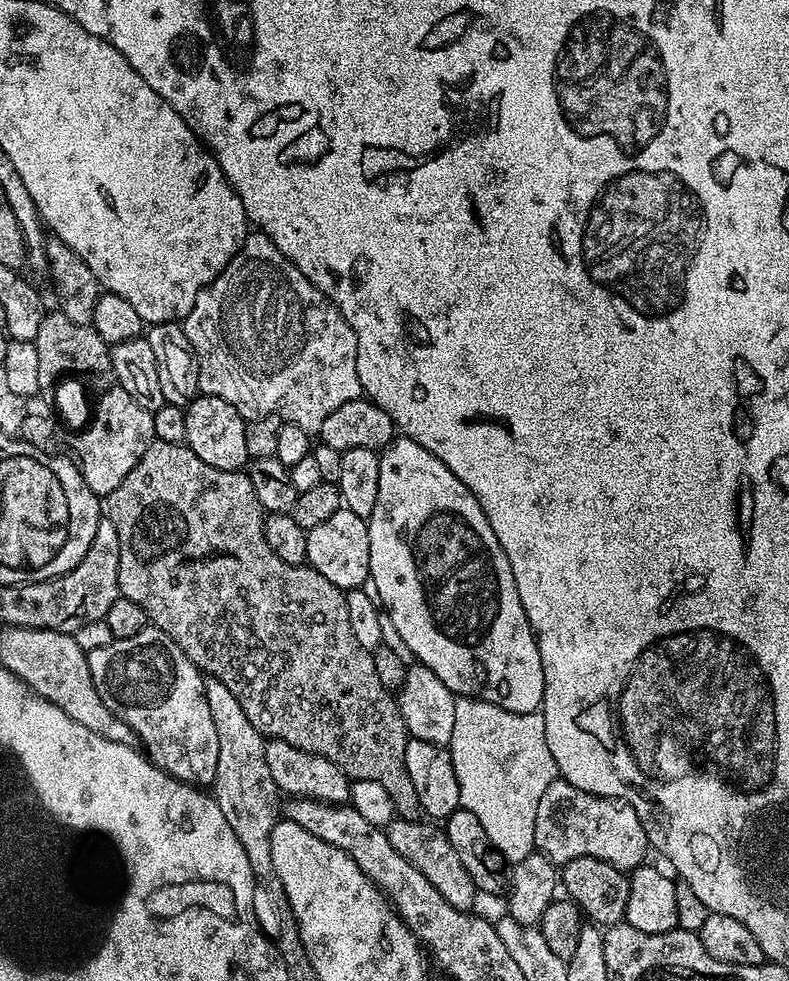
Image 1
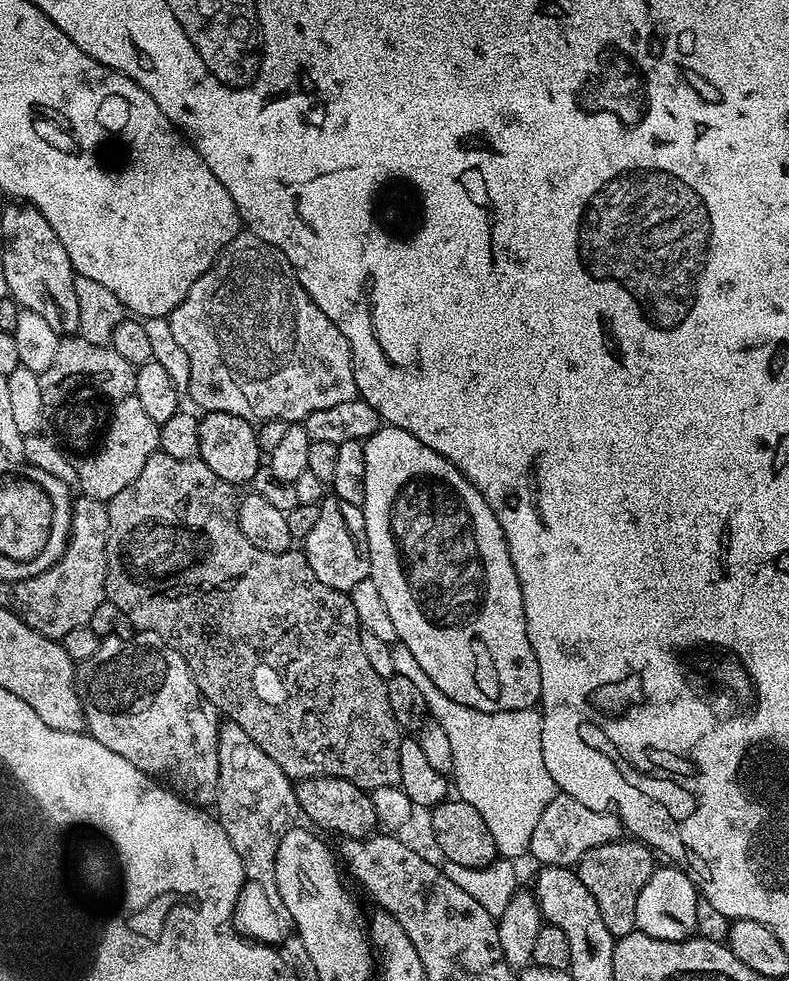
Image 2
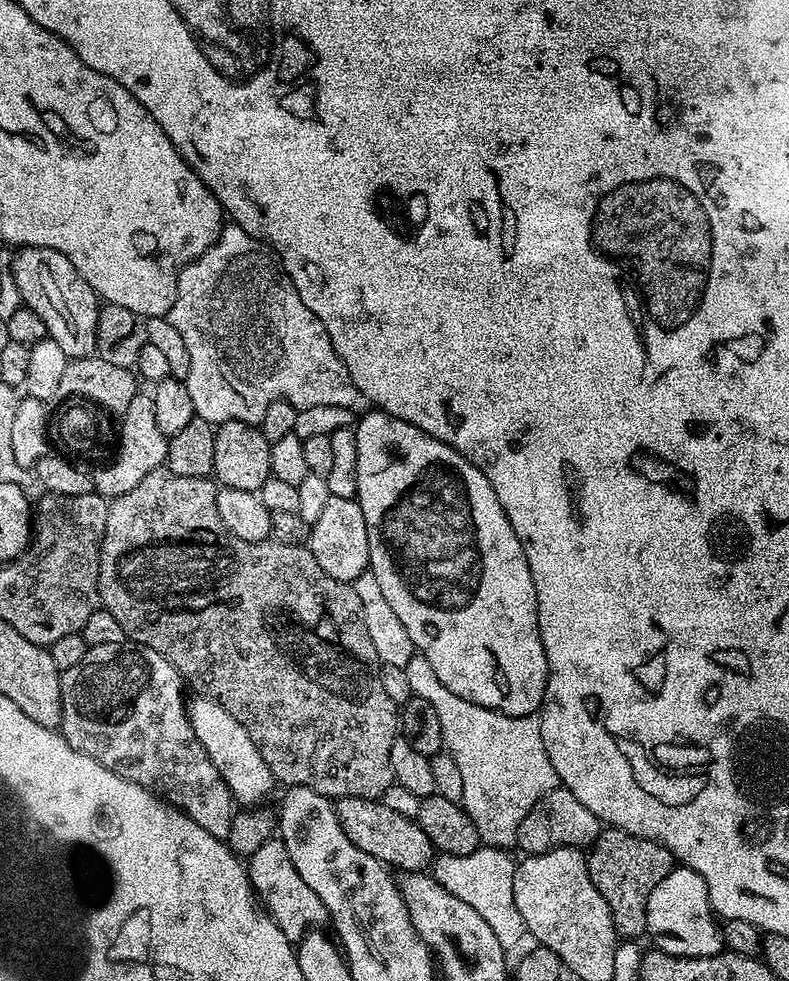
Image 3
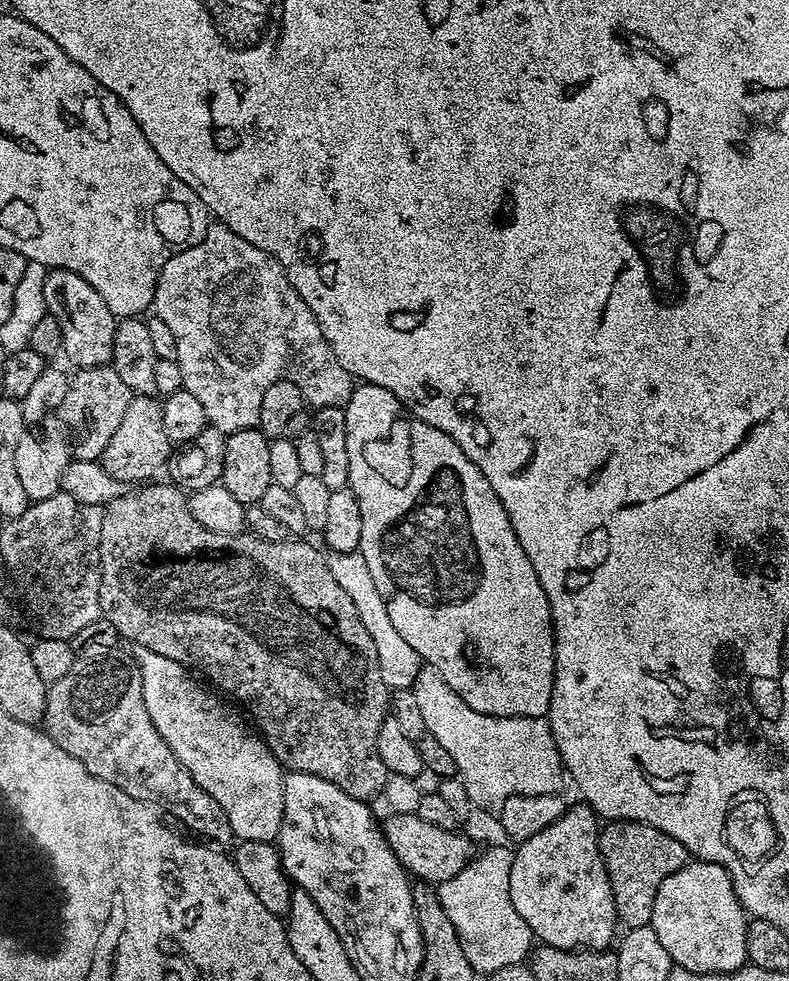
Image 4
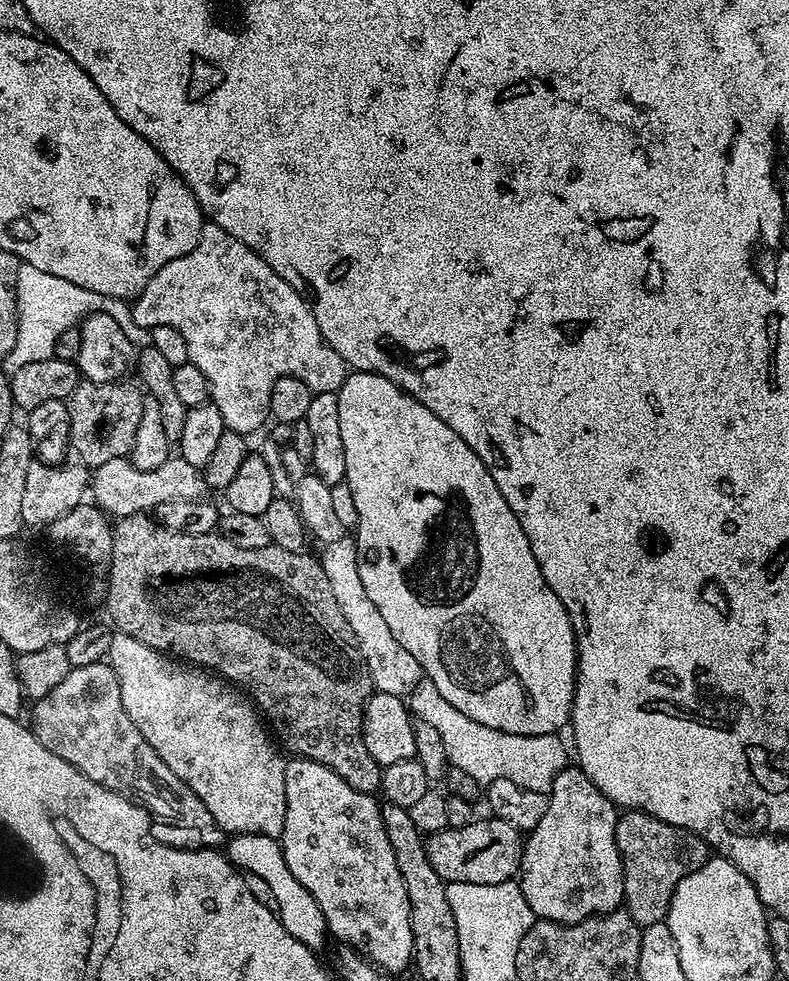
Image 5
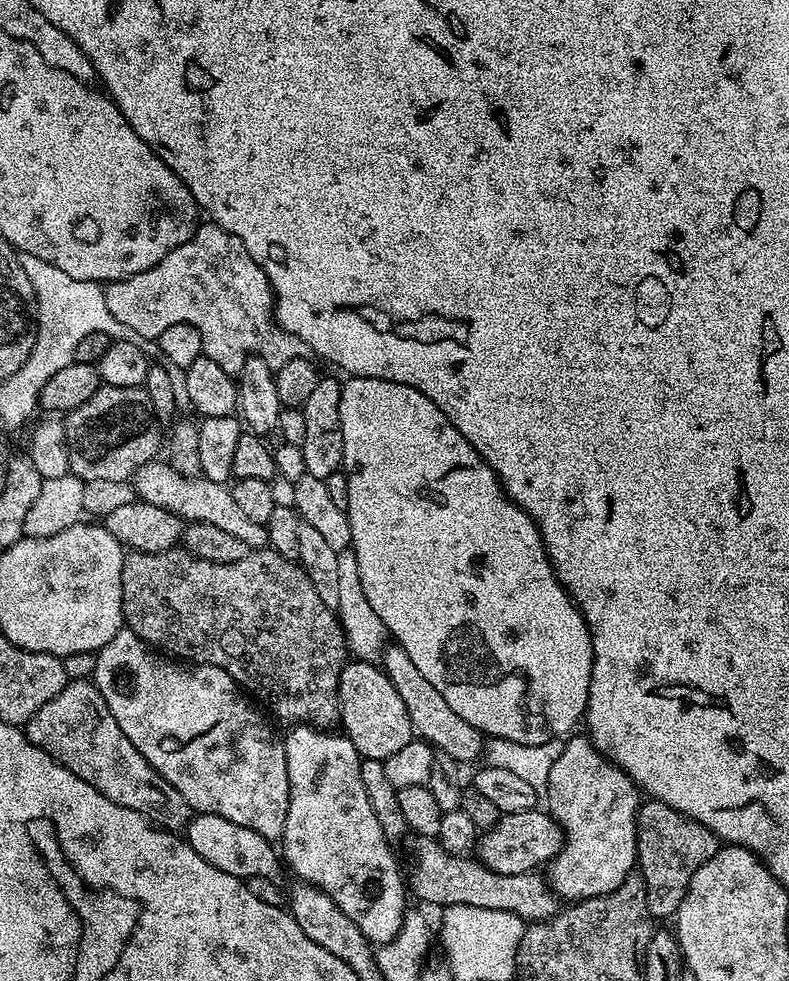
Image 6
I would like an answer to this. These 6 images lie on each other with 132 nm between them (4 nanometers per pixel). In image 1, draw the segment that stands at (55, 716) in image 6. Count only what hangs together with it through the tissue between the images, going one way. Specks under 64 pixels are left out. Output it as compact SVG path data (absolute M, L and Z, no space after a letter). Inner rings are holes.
M149 626L138 634L134 634L134 638L112 639L110 646L101 646L100 649L90 650L87 653L90 678L94 678L94 690L98 690L98 698L102 698L102 702L106 702L106 706L110 706L112 713L118 718L122 718L122 722L126 722L126 726L130 726L135 730L142 744L144 740L145 746L143 745L143 747L151 753L155 763L163 768L165 772L169 772L175 780L181 780L184 784L211 786L214 782L214 774L218 774L218 734L214 730L214 718L210 718L210 705L206 703L206 694L204 693L205 677L200 669L190 662L190 658L186 658L184 651L162 630Z

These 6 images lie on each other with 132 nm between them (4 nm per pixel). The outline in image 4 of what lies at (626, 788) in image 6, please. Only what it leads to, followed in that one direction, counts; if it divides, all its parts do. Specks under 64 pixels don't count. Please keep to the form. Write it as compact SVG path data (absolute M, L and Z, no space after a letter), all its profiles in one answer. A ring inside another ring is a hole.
M583 802L568 806L552 825L522 841L510 866L510 902L541 945L604 950L618 929L614 890L600 853L601 821Z

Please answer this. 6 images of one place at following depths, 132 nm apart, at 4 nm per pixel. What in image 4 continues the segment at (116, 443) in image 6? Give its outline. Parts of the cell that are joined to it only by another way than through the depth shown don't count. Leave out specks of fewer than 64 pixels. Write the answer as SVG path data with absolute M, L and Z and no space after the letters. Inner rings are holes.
M111 366L102 368L81 368L71 373L66 398L62 398L62 406L58 416L64 419L64 424L72 428L76 435L75 459L99 460L102 450L106 450L110 438L118 431L122 417L126 414L126 406L130 406L134 393L118 378Z

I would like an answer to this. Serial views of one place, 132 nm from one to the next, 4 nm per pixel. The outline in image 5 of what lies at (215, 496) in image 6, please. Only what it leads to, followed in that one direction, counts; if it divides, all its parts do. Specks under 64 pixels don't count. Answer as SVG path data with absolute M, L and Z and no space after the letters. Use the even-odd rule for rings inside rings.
M128 456L110 458L110 462L102 462L102 466L95 468L90 476L91 503L112 518L133 516L139 512L148 514L162 502L170 502L174 498L198 500L205 492L201 469L179 458L170 458L154 470L138 470L138 466L134 466Z

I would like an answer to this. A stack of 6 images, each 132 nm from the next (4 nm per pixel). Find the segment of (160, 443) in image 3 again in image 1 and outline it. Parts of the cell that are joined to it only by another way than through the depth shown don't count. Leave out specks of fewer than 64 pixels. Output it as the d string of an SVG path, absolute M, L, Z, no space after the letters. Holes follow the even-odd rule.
M119 386L105 388L99 393L100 401L95 401L86 427L79 433L76 448L80 453L74 456L86 486L95 496L107 498L118 486L122 486L122 478L138 466L142 454L156 439L154 434L154 418L126 390Z

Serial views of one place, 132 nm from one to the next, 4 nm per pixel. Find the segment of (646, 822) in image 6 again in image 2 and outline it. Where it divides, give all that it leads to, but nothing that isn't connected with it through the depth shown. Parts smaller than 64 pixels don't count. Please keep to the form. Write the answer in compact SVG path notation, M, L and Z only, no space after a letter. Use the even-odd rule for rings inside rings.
M621 838L606 846L594 846L594 850L586 850L580 861L574 866L576 877L590 890L594 903L602 913L602 922L606 922L606 930L614 938L619 938L637 931L636 911L638 910L638 894L642 894L642 886L650 878L654 870L652 864L653 849L635 838Z

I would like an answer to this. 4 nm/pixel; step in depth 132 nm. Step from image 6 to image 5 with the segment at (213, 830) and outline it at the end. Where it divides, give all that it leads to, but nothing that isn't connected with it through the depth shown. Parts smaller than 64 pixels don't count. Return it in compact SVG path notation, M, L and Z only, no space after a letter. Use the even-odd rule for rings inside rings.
M266 834L229 835L226 840L226 855L228 861L236 865L237 869L243 870L248 876L262 878L262 882L270 886L274 894L275 911L280 917L282 926L293 938L313 950L320 950L320 947L330 940L328 923L322 914L322 906L318 906L314 894L310 894L310 890L306 890L306 886L302 886L302 882L294 878L290 866L286 866L284 845L277 837Z

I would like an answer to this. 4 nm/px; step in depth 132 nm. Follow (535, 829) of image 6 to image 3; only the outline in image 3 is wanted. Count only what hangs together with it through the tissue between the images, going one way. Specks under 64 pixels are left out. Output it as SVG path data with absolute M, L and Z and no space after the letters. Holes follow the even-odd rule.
M357 796L339 797L334 807L342 830L346 830L350 842L354 842L358 850L366 850L366 854L387 864L389 869L400 868L401 873L423 872L431 865L434 859L432 843L413 817L390 810L390 806L380 800L367 800Z

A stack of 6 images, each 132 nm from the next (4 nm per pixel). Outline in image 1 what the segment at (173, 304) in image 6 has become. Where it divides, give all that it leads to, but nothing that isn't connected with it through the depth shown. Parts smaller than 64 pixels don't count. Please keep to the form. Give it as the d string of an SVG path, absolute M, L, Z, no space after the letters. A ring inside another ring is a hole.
M249 231L238 254L234 254L232 261L222 270L222 274L218 274L218 278L214 278L212 284L196 295L194 310L190 310L190 314L183 317L182 327L186 338L190 338L190 346L194 350L198 362L200 392L203 395L217 396L230 402L230 406L234 406L234 410L238 410L238 414L244 417L245 421L257 420L260 416L274 415L279 416L283 423L302 426L302 430L306 430L309 434L316 434L319 433L322 422L326 422L326 417L332 411L338 410L338 406L343 406L345 402L351 400L361 399L362 393L358 382L358 338L354 334L354 330L350 330L346 318L342 318L342 314L332 305L332 301L322 295L306 279L302 270L298 270L298 266L290 263L286 254L282 254L282 250L278 250L278 246L274 246L274 242L270 242L270 238L265 232Z

